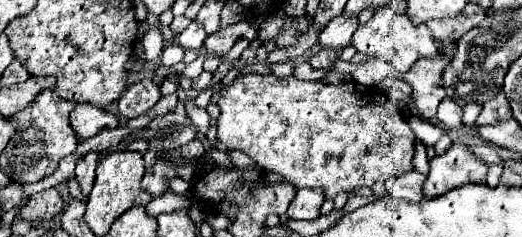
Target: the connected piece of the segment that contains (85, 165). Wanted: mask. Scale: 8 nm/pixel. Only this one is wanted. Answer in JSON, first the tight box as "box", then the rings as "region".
{"box":[76,151,98,195],"region":[[[96,151],[86,153],[76,163],[76,181],[80,183],[84,195],[88,195],[92,185],[94,185],[94,169],[96,169],[96,165],[98,165],[98,153]]]}

